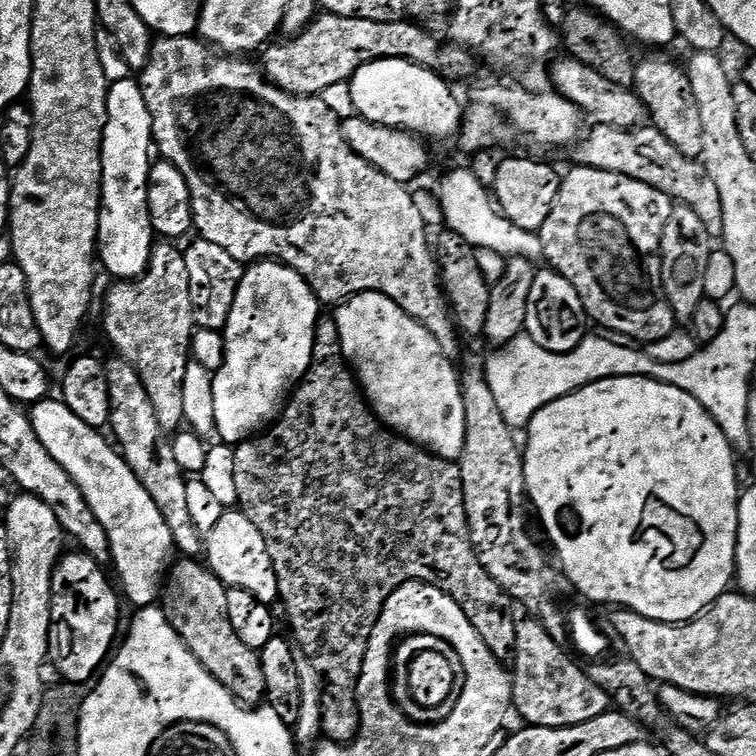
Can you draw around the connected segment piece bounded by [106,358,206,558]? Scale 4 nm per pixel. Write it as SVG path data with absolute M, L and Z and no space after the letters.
M115 359L107 361L106 364L106 382L110 386L111 435L114 440L116 435L115 443L120 455L124 457L130 470L134 470L138 482L146 486L146 494L154 498L154 506L158 506L162 518L166 518L166 526L170 526L170 538L175 551L184 558L199 557L205 551L206 540L189 513L189 503L186 499L189 477L174 460L172 440L162 430L162 426L158 426L158 417L154 414L150 394L146 394L146 386L142 386L138 370L134 370L128 360Z

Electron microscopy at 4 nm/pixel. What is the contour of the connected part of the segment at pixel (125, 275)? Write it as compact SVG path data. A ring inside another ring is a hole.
M124 78L109 85L107 94L107 120L103 128L102 140L102 178L100 187L100 210L98 222L98 238L96 250L99 263L116 276L117 281L137 280L144 275L145 270L152 262L152 249L154 247L154 233L149 214L149 170L152 165L152 151L154 141L152 138L152 119L146 107L146 100L142 97L139 83L135 79Z

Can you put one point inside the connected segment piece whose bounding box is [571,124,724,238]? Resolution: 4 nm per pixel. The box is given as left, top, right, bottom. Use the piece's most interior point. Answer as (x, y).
(644, 154)

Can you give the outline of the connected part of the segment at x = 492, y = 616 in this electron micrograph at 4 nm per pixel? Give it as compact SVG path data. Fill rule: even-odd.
M321 315L316 324L316 337L314 338L314 350L312 351L312 365L304 379L296 385L285 409L280 414L280 419L267 429L263 434L245 440L243 444L235 445L234 475L235 485L238 488L237 505L239 511L250 518L250 522L257 527L258 532L266 541L266 550L270 553L275 576L278 578L280 604L284 606L286 618L293 632L293 639L299 643L302 654L307 657L314 666L315 673L320 679L320 718L321 733L329 740L336 743L348 743L356 737L360 728L360 712L357 710L356 688L358 678L362 674L362 662L365 661L366 646L369 644L370 634L373 632L376 617L381 613L386 598L393 594L394 590L408 581L422 581L424 584L437 586L448 597L454 598L458 606L466 613L473 623L474 628L482 638L486 638L486 646L501 662L513 661L518 654L518 616L512 613L514 602L509 598L502 586L494 582L476 557L476 551L472 548L472 539L468 529L466 518L466 506L464 505L464 491L462 490L462 474L459 463L444 460L436 456L427 448L413 444L402 436L384 427L377 416L372 413L368 401L364 399L360 385L348 363L344 359L344 352L340 348L342 338L338 334L338 326L331 315Z

